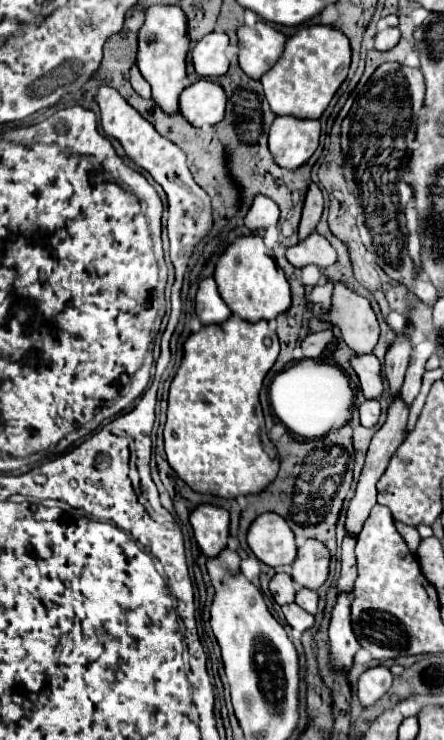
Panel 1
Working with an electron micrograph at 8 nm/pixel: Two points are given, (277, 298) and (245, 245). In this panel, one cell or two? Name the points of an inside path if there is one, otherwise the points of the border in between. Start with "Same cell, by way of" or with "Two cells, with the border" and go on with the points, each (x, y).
Same cell, by way of (273, 285)

